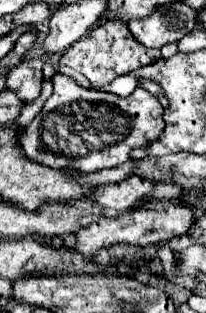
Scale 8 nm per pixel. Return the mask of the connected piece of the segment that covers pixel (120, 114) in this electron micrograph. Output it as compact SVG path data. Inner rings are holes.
M59 72L53 76L53 86L55 86L53 96L45 102L43 110L33 118L23 138L23 152L27 152L29 158L43 162L45 166L51 166L51 168L71 166L83 172L99 172L103 168L115 168L131 160L131 150L147 148L163 132L163 126L165 126L163 106L153 94L149 94L143 88L135 88L131 96L121 98L117 94L103 92L103 90L85 90L77 86L69 76Z

